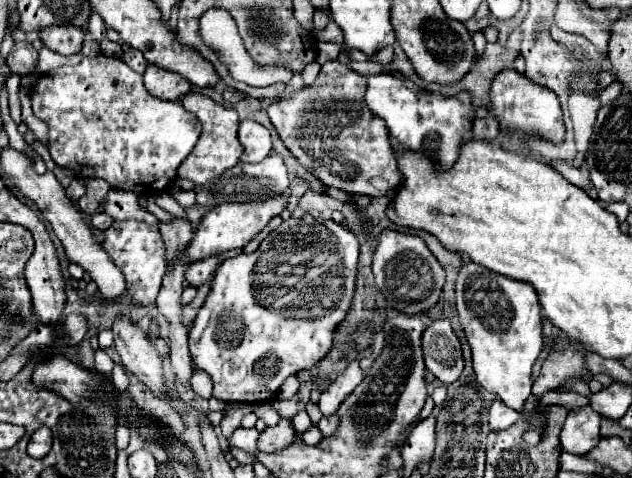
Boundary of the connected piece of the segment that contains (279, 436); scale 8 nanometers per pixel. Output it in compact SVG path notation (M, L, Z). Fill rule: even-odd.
M281 419L275 427L267 427L257 441L257 449L263 453L275 453L279 449L285 449L295 439L295 431L289 419Z

